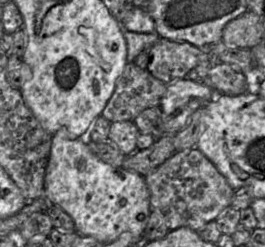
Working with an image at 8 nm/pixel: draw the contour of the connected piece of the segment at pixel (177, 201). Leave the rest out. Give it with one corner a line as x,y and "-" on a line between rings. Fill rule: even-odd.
196,147
175,152
145,175
150,192
151,211
162,213
169,230
188,227
200,230
214,221
232,202
234,189
214,164

